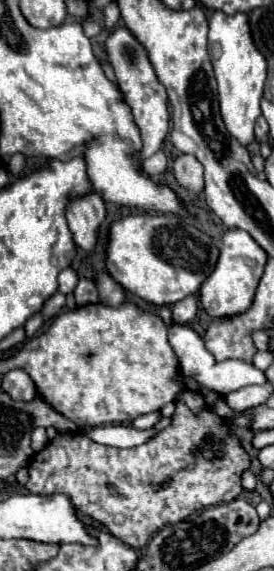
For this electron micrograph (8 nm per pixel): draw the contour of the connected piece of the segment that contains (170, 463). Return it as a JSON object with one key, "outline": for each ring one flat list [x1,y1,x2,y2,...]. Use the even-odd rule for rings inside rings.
{"outline":[[176,403,176,411,166,429,162,429,148,443,132,449,116,449,94,443,84,433,58,433,28,465,30,479,24,485,30,493,52,495,64,493,72,499,72,503,86,517,104,525,114,537,122,539,126,545,140,549,150,537,160,531,164,525,184,521,190,513,210,507,224,501,234,501,240,491,240,475,248,469,250,457,240,445,238,435,230,429,230,425,216,415,212,409,204,409,194,415,186,405]]}

